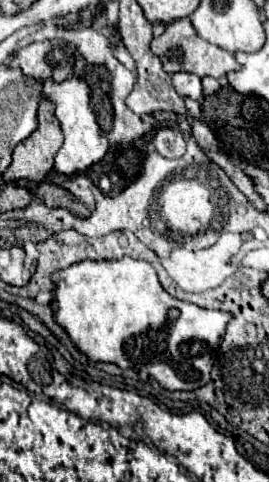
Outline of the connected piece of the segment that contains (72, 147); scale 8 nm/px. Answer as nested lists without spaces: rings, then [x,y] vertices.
[[[70,78],[70,80],[60,82],[60,84],[46,82],[42,86],[42,96],[46,100],[54,102],[56,118],[58,118],[62,134],[64,134],[64,144],[62,144],[62,148],[58,150],[58,154],[54,158],[54,168],[58,172],[70,176],[74,172],[84,172],[92,164],[100,162],[104,158],[104,154],[108,152],[108,140],[100,132],[96,116],[90,110],[90,88],[86,86],[86,82],[76,80],[76,78]]]

